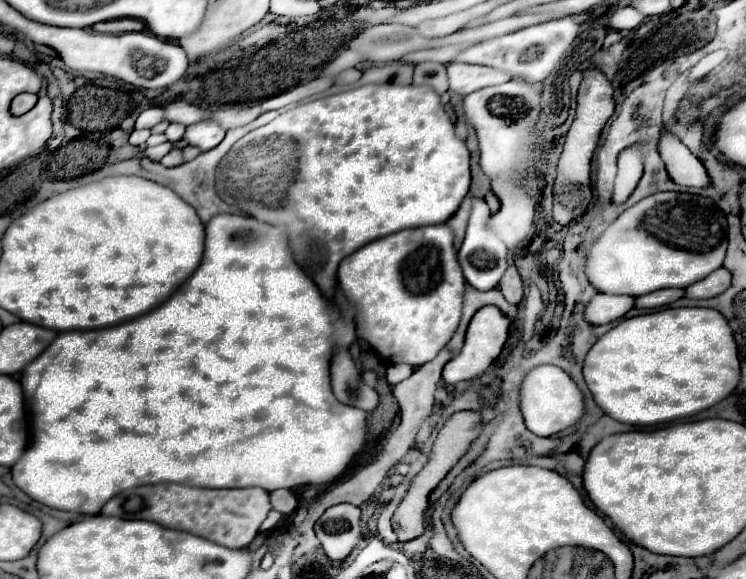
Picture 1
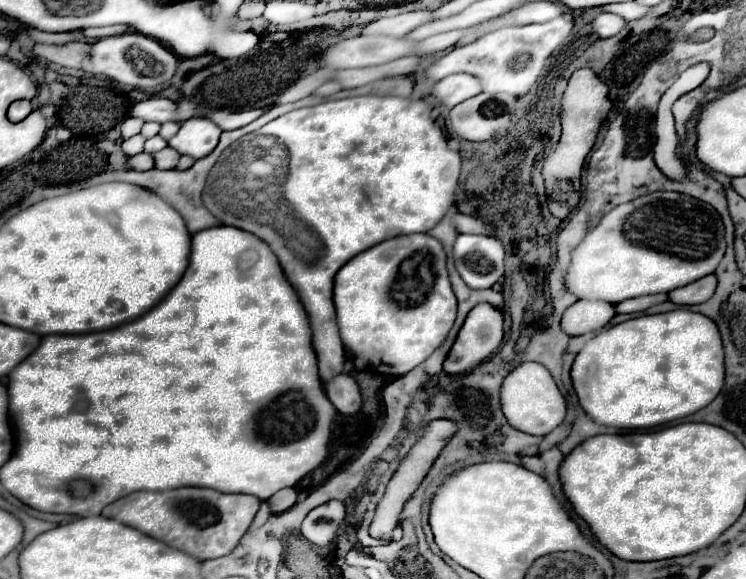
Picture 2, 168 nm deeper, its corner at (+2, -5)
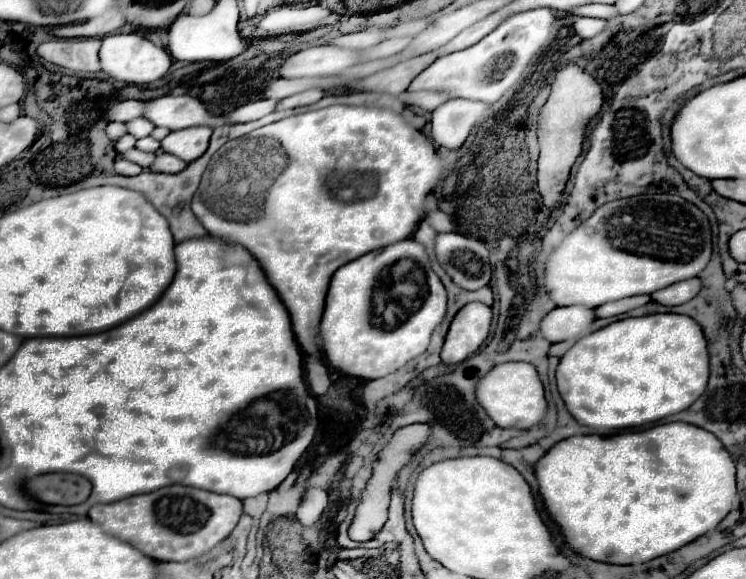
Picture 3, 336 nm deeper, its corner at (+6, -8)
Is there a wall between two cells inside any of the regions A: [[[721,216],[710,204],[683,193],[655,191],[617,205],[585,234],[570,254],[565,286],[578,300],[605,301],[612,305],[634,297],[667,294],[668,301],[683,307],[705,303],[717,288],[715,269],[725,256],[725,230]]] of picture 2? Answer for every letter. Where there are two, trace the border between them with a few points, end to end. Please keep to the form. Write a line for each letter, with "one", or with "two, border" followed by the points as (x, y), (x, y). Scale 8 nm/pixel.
A: two, border (713, 274), (705, 274), (666, 293)

